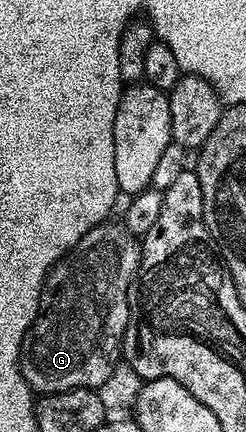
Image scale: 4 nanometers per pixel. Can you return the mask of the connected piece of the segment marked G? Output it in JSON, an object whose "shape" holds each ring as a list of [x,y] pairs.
{"shape":[[[112,222],[99,223],[87,231],[48,274],[40,293],[40,314],[20,352],[20,368],[33,392],[54,395],[75,387],[100,388],[121,358],[122,344],[130,331],[130,292],[140,270],[142,243],[123,222]]]}

